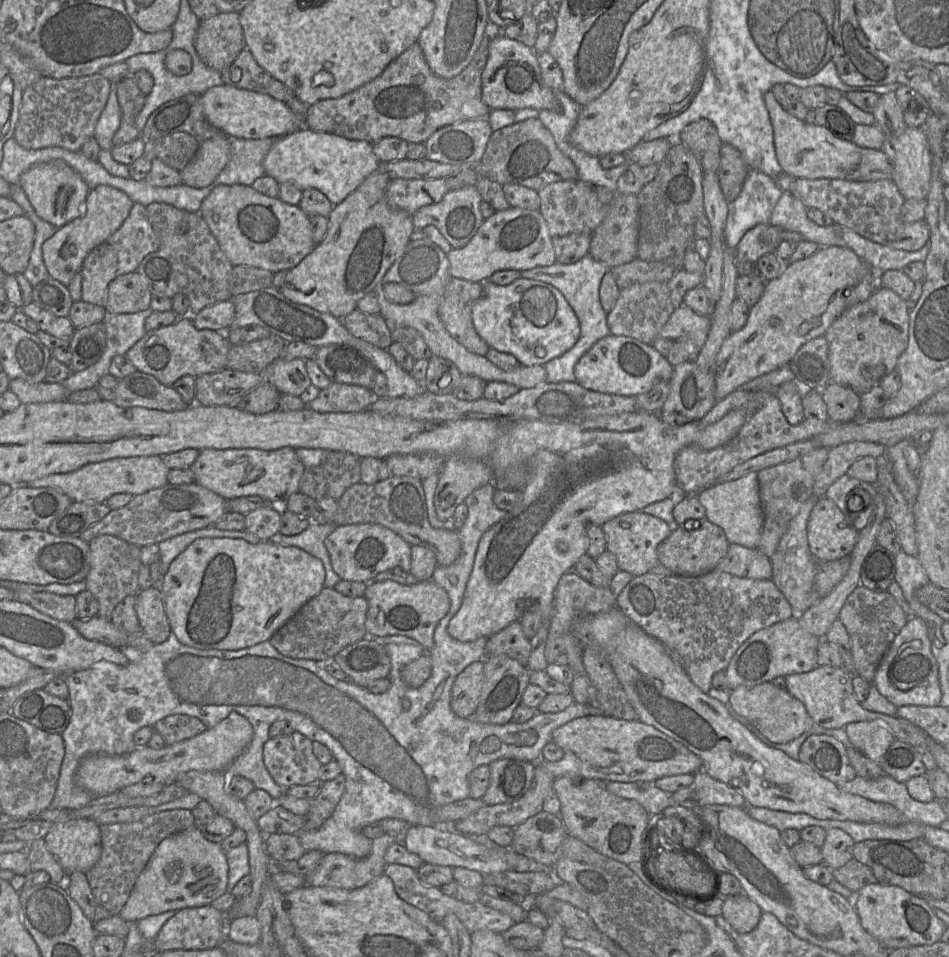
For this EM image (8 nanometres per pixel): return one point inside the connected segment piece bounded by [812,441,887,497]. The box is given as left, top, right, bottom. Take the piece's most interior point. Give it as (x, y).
(840, 458)

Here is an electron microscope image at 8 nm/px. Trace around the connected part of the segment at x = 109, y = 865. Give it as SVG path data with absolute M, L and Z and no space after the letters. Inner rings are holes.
M187 809L157 812L132 823L100 825L101 856L95 865L85 873L98 906L108 910L111 915L119 915L138 876L159 843L163 839L193 826L193 814Z

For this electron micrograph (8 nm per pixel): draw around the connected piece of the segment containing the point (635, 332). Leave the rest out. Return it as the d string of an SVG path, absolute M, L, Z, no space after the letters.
M636 283L620 290L615 306L607 314L607 325L612 335L632 337L651 344L674 310L667 283Z

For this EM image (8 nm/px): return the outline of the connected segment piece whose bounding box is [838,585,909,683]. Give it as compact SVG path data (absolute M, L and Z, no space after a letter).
M859 585L848 596L838 619L850 636L856 674L872 683L884 654L909 618L888 591L874 592Z

